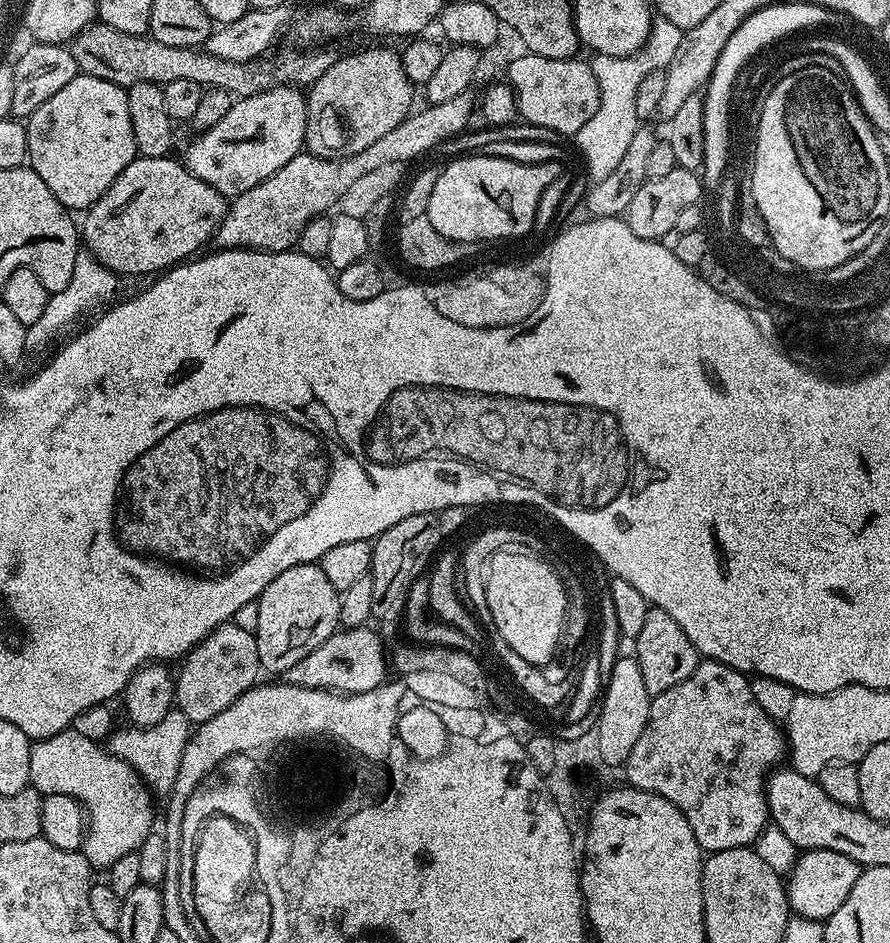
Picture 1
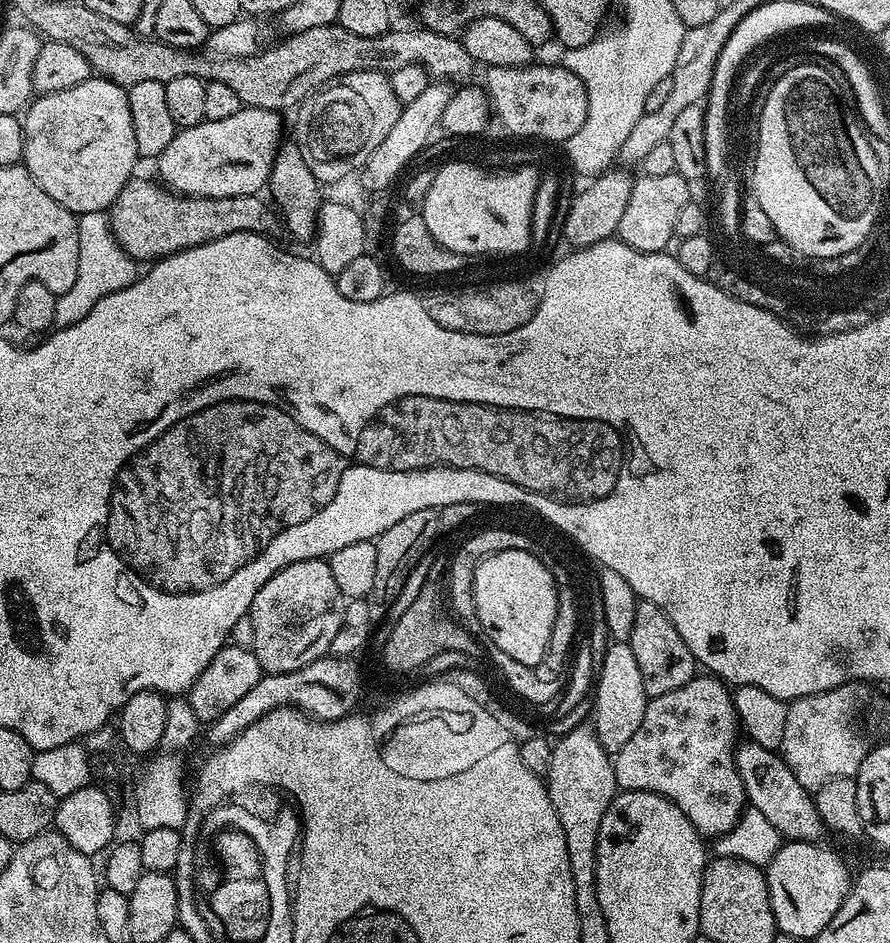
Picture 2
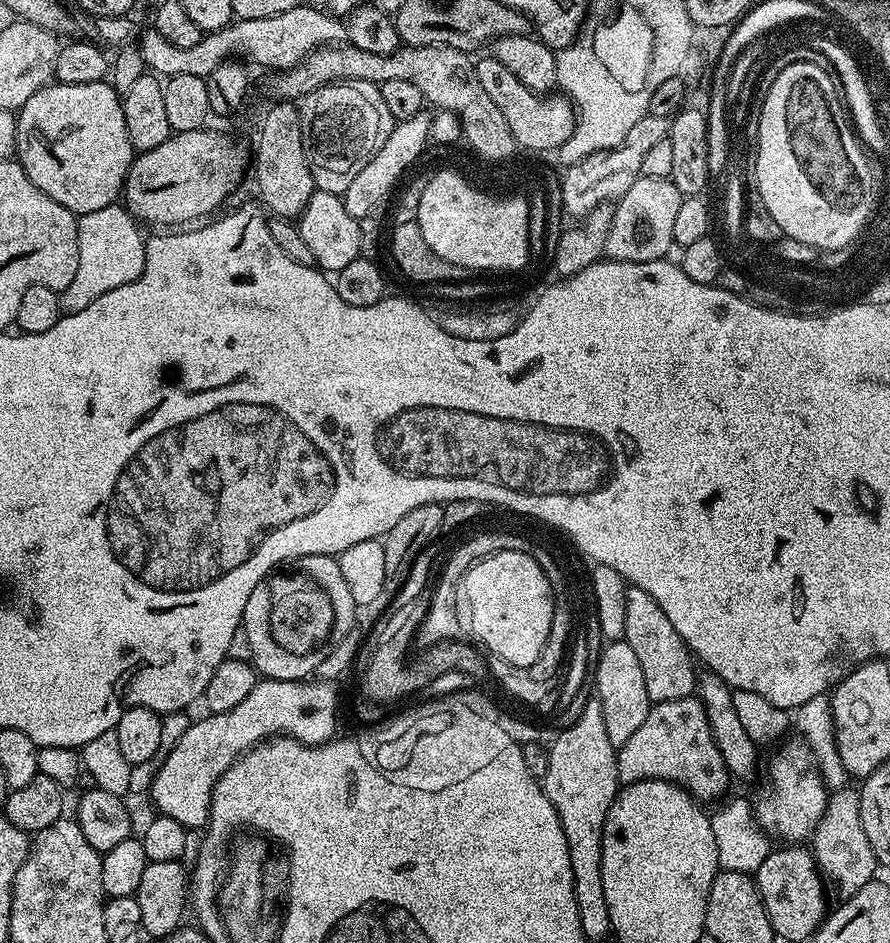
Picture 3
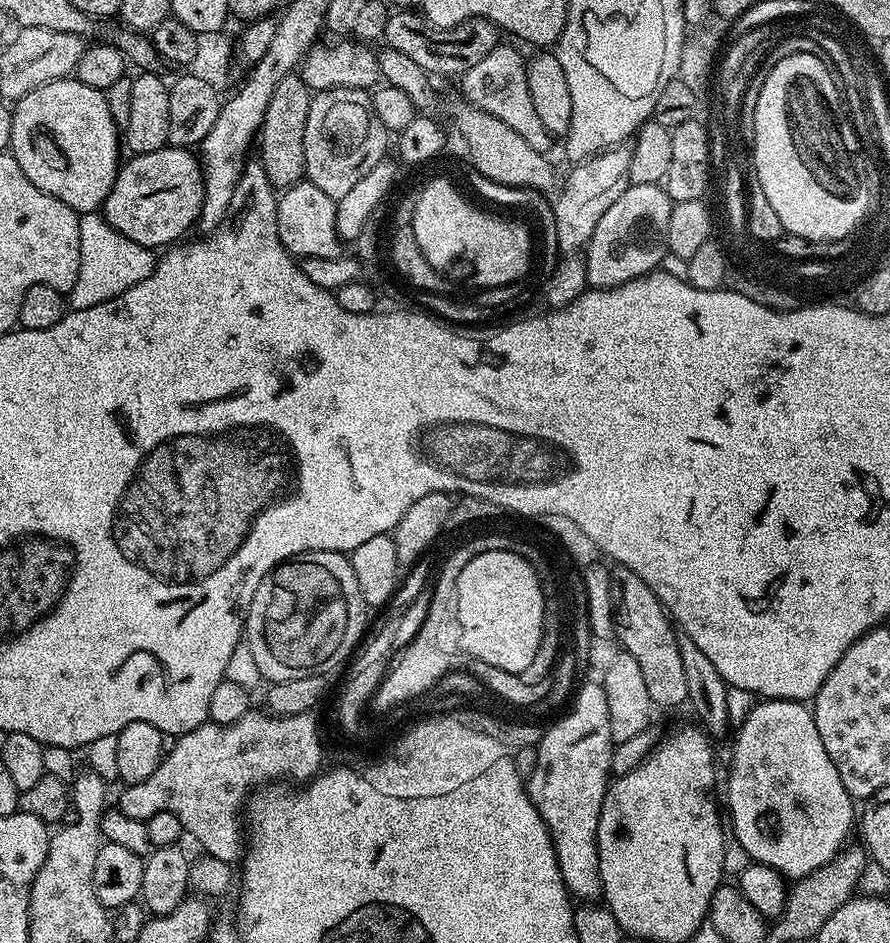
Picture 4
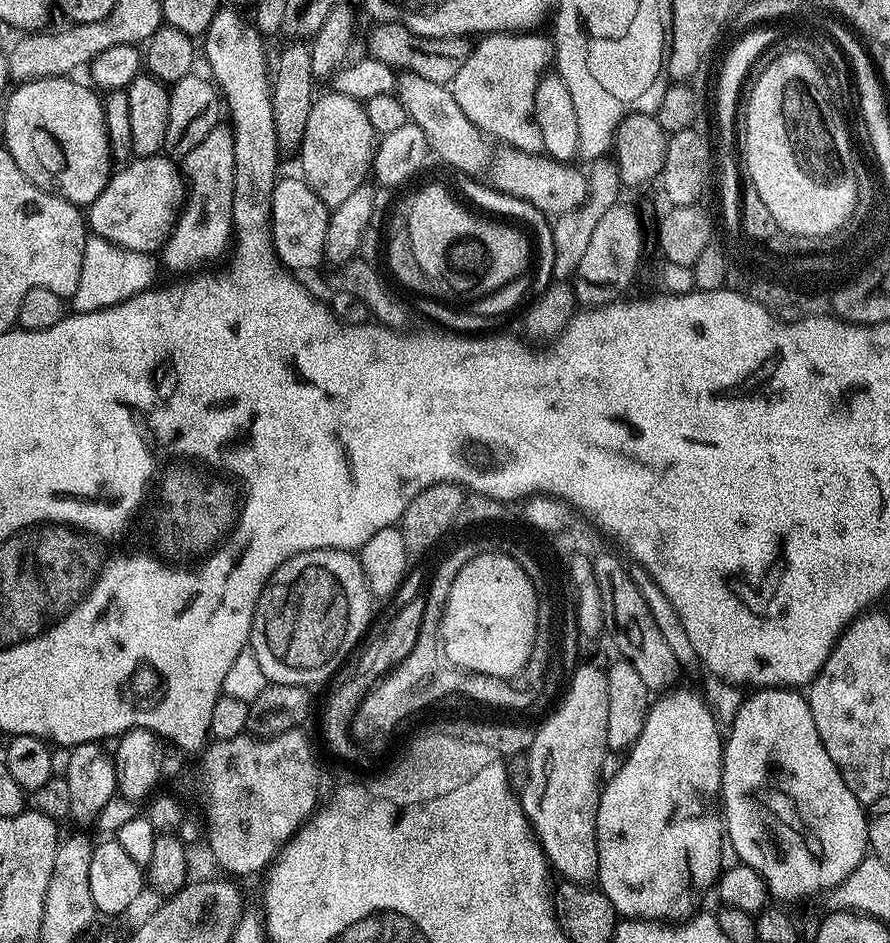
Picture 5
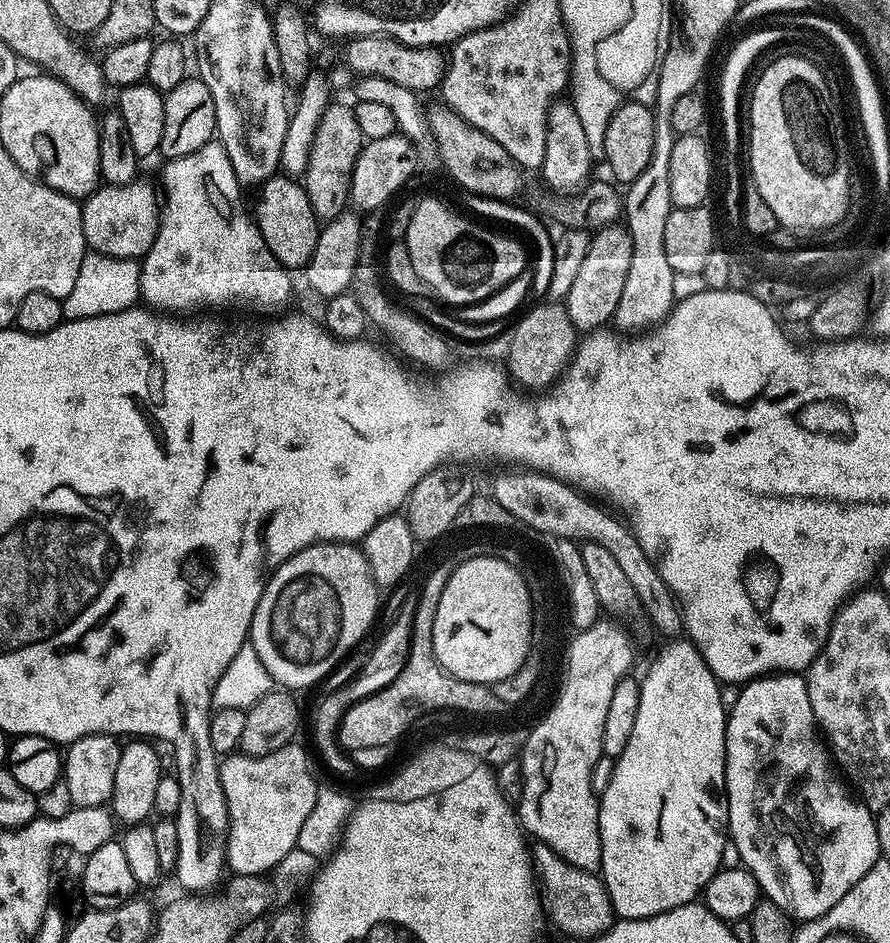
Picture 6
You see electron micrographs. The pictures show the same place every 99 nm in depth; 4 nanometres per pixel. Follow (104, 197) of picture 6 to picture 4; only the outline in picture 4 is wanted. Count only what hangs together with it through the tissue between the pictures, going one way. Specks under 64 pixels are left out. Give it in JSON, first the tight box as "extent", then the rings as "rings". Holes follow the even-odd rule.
{"extent":[104,146,204,250],"rings":[[[165,146],[150,154],[132,156],[129,164],[127,161],[117,172],[114,186],[104,199],[104,219],[110,226],[114,226],[114,230],[126,234],[126,238],[147,248],[160,250],[165,246],[175,245],[191,230],[192,223],[195,225],[199,221],[200,211],[204,205],[204,170],[201,161],[192,155],[189,149]]]}

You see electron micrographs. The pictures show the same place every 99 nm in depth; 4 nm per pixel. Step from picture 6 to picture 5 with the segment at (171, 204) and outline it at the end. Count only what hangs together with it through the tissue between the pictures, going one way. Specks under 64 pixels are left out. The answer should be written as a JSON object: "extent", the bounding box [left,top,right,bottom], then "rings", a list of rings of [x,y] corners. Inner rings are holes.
{"extent":[162,122,235,274],"rings":[[[221,122],[190,150],[182,158],[182,175],[186,181],[186,203],[172,227],[172,233],[168,235],[162,249],[162,264],[182,274],[186,268],[194,270],[198,264],[204,264],[215,256],[223,257],[229,251],[230,243],[233,241],[232,234],[232,203],[234,202],[234,140],[235,134],[227,123]]]}

